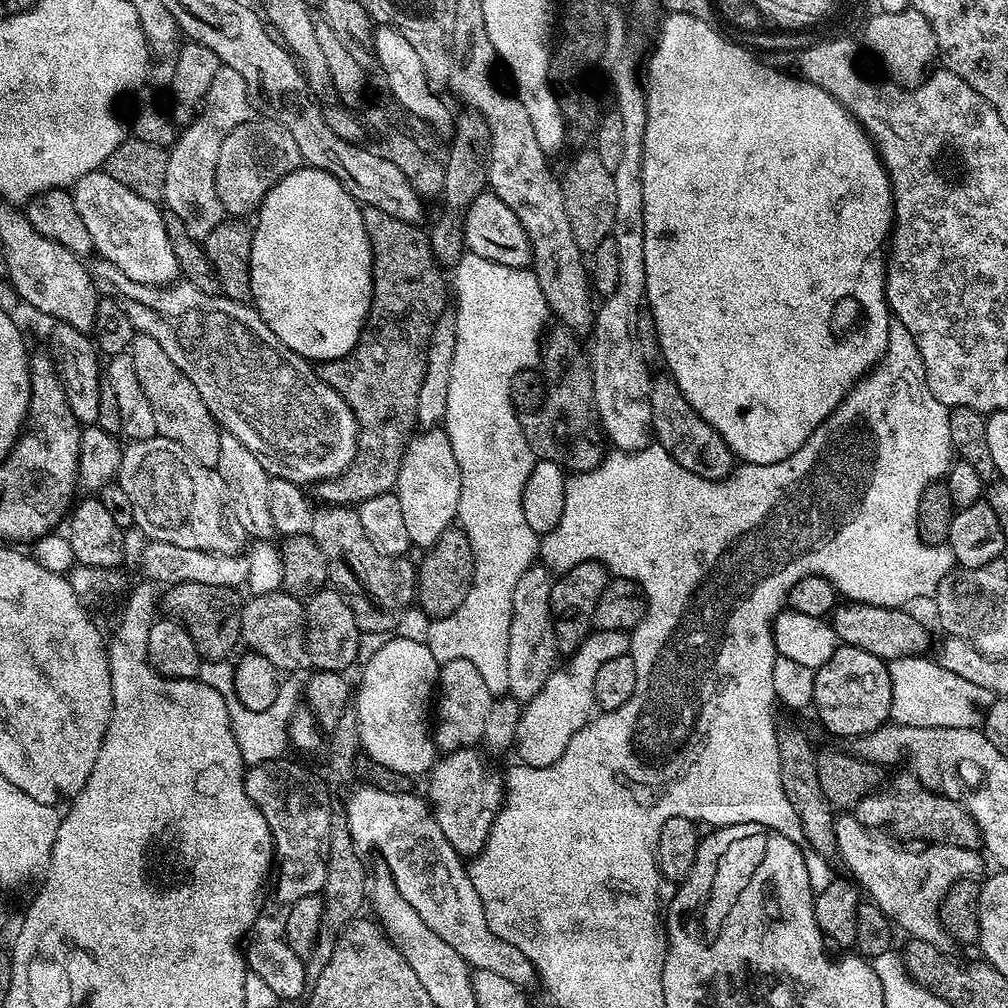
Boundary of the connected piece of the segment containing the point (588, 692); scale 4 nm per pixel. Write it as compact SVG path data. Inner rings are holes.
M593 630L575 651L569 653L565 664L563 661L553 668L542 690L523 705L520 713L514 745L514 752L520 755L517 756L519 763L531 768L548 768L562 758L566 746L570 746L570 738L574 738L594 715L594 678L598 678L602 662L629 655L631 647L632 637L625 630Z

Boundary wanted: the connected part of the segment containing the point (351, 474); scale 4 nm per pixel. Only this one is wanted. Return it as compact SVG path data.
M361 207L362 222L366 226L366 234L368 241L372 247L372 305L368 311L368 317L364 320L364 328L360 331L358 342L350 350L350 354L346 354L337 360L326 360L315 365L316 373L322 378L322 382L326 382L340 395L350 406L350 410L356 416L356 455L352 457L348 463L348 469L341 476L331 476L329 480L322 480L315 485L316 496L320 499L321 505L343 504L345 506L358 506L366 498L374 498L378 494L386 494L393 491L396 487L396 479L398 478L398 470L402 466L402 458L404 452L408 449L408 441L414 435L414 429L417 427L416 407L418 406L418 392L422 387L423 375L427 373L427 348L430 342L431 332L434 330L435 324L440 316L445 315L446 308L444 303L449 303L450 288L446 283L446 276L443 276L442 266L434 258L432 247L428 241L428 232L420 229L416 224L407 224L398 218L390 218L390 214L382 214L382 210L377 208Z

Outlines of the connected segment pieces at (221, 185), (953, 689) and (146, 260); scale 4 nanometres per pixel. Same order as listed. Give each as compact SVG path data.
M249 118L237 123L224 136L218 150L216 189L225 213L232 218L248 218L259 209L264 195L288 172L301 167L298 145L286 126L267 118Z
M927 655L900 656L887 661L892 687L891 719L897 724L919 728L974 728L984 723L986 710L992 705L993 695L982 686L974 686L966 678L952 674Z
M97 170L76 181L71 189L74 206L90 230L92 247L101 252L119 275L134 282L167 286L177 279L178 269L170 238L166 238L164 213L161 205L147 200L134 190L126 190L122 182L110 178L110 174Z

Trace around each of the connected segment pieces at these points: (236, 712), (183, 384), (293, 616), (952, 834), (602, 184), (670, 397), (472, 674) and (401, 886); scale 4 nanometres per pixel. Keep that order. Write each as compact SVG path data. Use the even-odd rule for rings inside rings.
M203 659L199 666L198 679L218 690L228 701L227 712L230 714L231 730L247 765L281 759L287 753L285 750L288 750L289 745L286 727L288 718L285 712L282 714L283 703L277 701L268 711L250 711L245 708L235 697L234 669L233 663L228 660Z
M136 332L132 337L130 355L134 362L134 370L138 374L138 382L146 390L146 398L150 398L150 410L154 410L154 426L157 433L171 440L177 440L183 448L192 450L199 440L213 439L212 424L214 418L192 388L190 378L178 366L174 366L170 354L158 346L158 341L146 332ZM171 388L185 388L188 392L168 392Z
M285 590L262 594L261 596L249 595L244 600L242 610L242 626L240 627L240 639L243 647L249 652L256 652L272 662L277 669L284 664L292 664L297 669L306 660L306 641L304 639L304 604L301 597L292 596Z
M919 790L920 792L884 791L874 791L862 797L856 804L855 818L867 828L891 830L897 837L905 841L920 840L916 842L949 844L975 849L981 847L982 837L974 818L957 800L951 800L948 796L941 796L939 792L927 790Z
M595 150L580 152L568 164L564 176L560 180L560 189L564 195L566 218L570 218L570 230L574 230L574 238L582 250L591 250L598 246L598 242L609 239L614 226L614 178L612 169L602 166L602 158L598 158Z
M657 375L650 386L650 414L655 443L662 445L666 454L670 454L678 466L690 470L690 474L698 474L707 480L725 480L734 467L730 446L726 446L722 434L718 434L718 430L714 430L714 426L710 426L710 422L706 422L706 418L702 418L690 402L686 402L671 375L663 375Z
M456 660L441 663L438 668L438 695L434 700L434 739L441 753L479 745L484 739L486 713L494 692L488 689L489 677L479 672L473 662Z
M364 782L359 785L348 796L348 805L345 806L343 815L348 822L348 833L356 843L357 849L361 853L376 851L381 856L383 867L394 878L394 884L398 886L398 892L414 910L418 910L418 918L446 942L446 946L454 946L458 954L468 963L473 970L490 971L498 974L499 977L506 978L507 981L521 986L536 984L538 977L536 968L518 950L518 946L510 946L510 942L502 942L494 930L486 922L486 914L482 910L482 898L478 898L478 890L474 890L474 882L468 876L465 861L456 853L454 846L442 834L442 826L438 826L435 816L432 814L431 807L426 803L423 795L415 796L415 791L391 792L375 788L373 784Z

